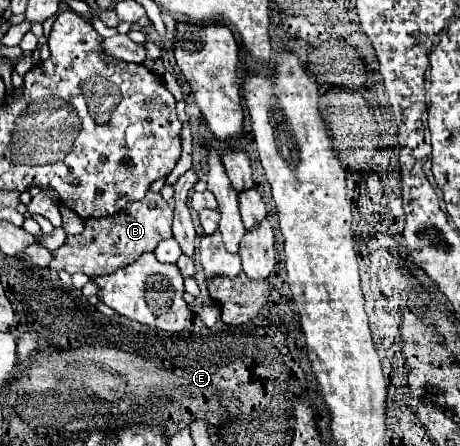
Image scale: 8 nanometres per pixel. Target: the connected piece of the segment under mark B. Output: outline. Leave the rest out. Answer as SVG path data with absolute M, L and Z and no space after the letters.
M146 192L144 200L126 204L116 216L88 218L84 230L76 236L68 236L66 242L52 252L50 270L66 270L68 274L84 272L88 276L102 276L134 262L144 252L154 252L160 240L172 238L172 214L174 210L158 192Z

